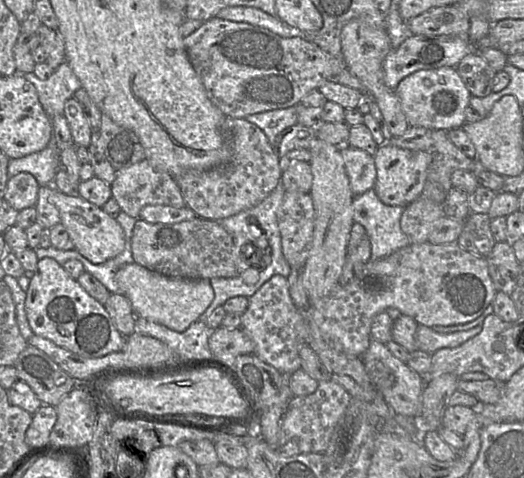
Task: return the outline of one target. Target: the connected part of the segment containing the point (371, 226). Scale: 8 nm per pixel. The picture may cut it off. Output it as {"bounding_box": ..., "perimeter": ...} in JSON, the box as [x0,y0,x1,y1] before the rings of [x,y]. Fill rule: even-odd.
{"bounding_box":[354,188,411,261],"perimeter":[[[374,188],[354,198],[354,223],[366,229],[371,242],[371,261],[387,257],[411,244],[401,229],[404,210],[404,207],[381,202]]]}

